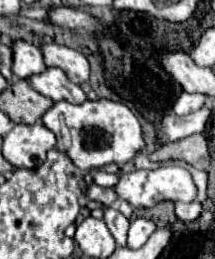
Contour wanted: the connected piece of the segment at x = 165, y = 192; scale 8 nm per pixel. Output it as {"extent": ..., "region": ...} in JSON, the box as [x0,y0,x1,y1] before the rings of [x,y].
{"extent":[114,166,196,208],"region":[[[160,166],[156,170],[136,170],[130,174],[120,176],[120,182],[114,186],[118,196],[126,202],[130,202],[136,208],[150,208],[156,206],[162,200],[182,200],[182,202],[194,202],[196,200],[196,186],[190,176],[190,172],[182,166]]]}

